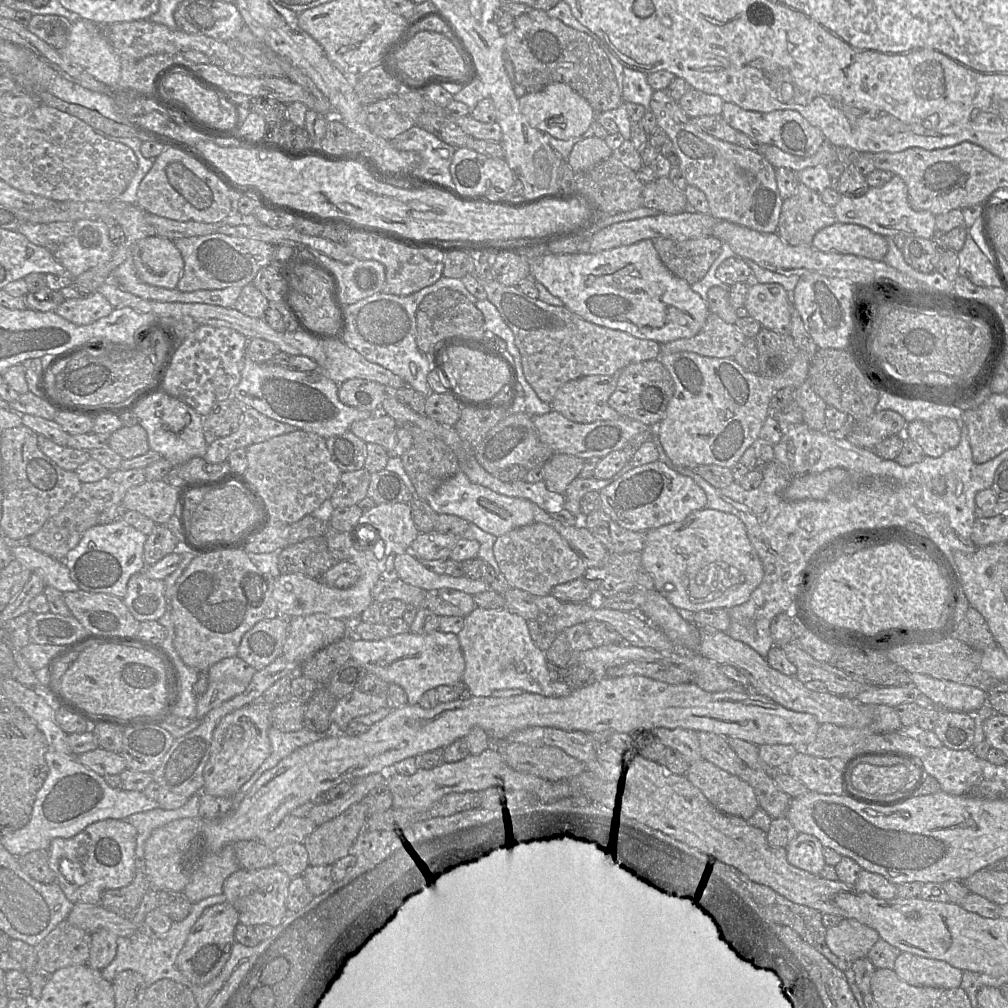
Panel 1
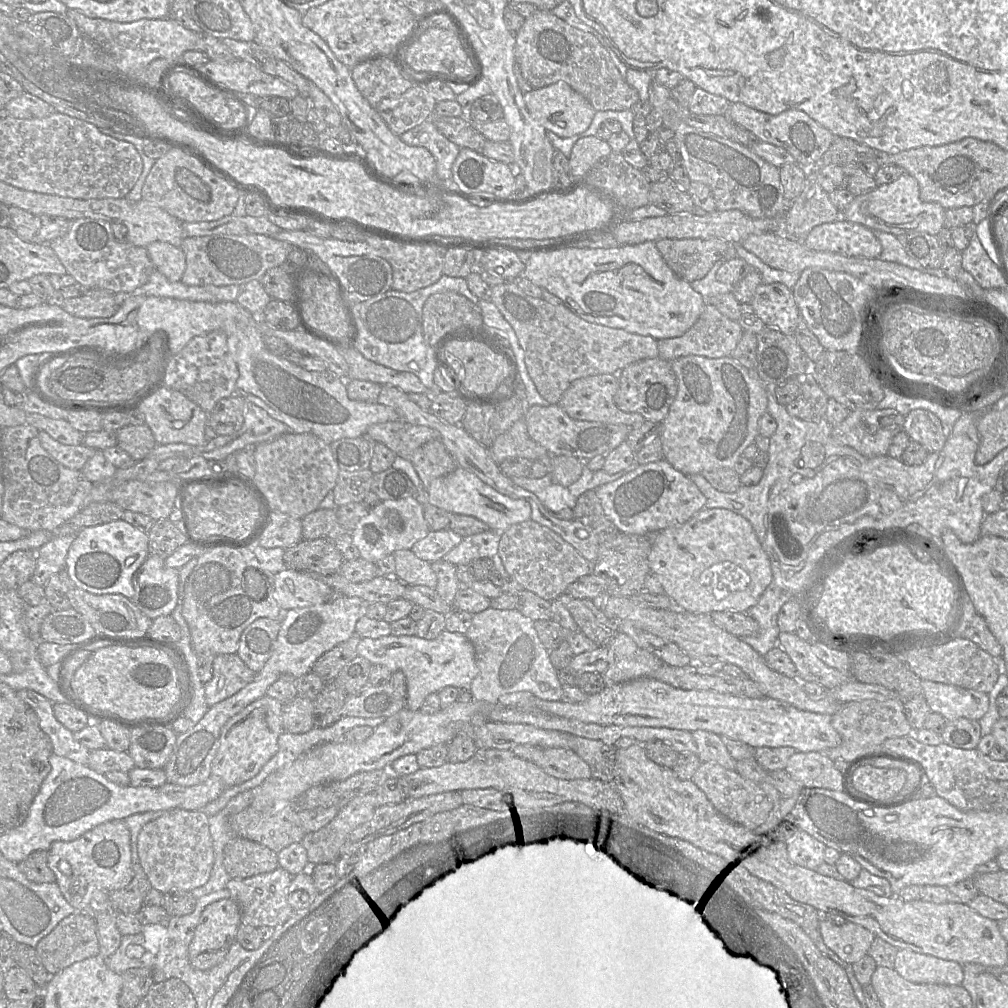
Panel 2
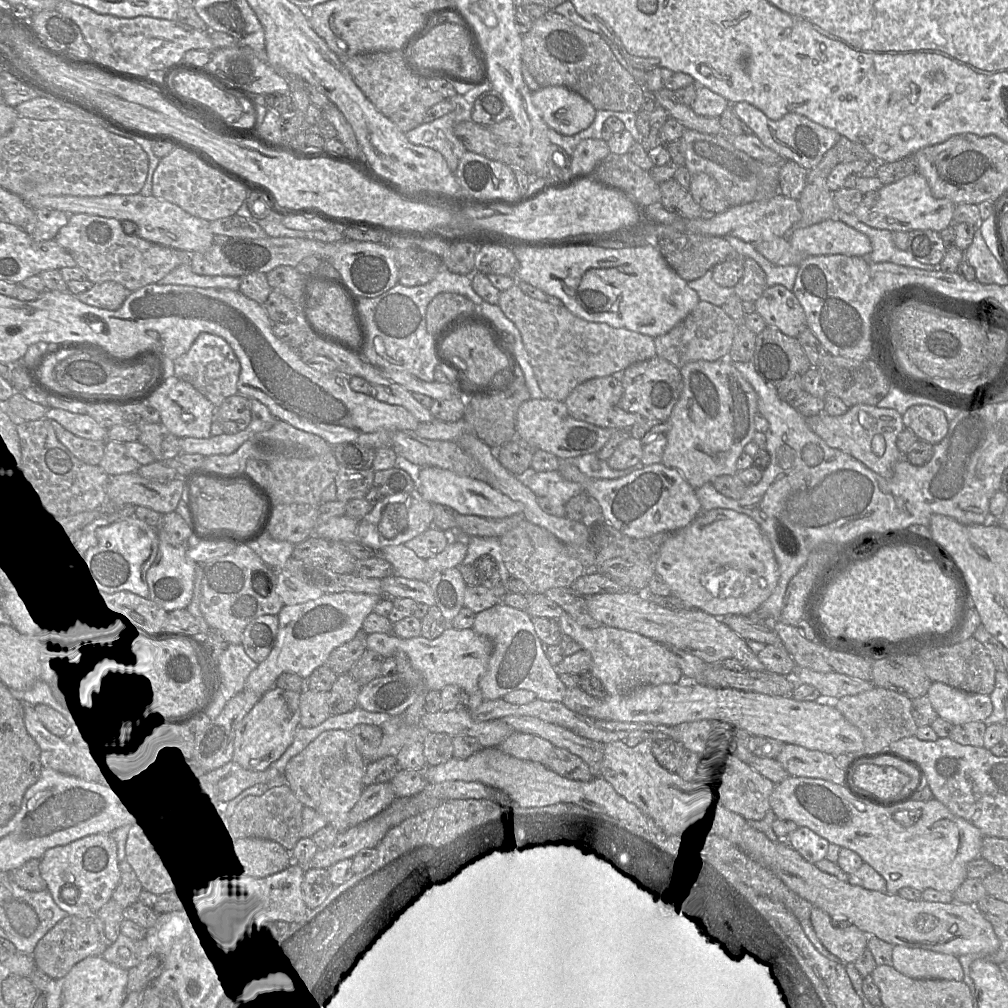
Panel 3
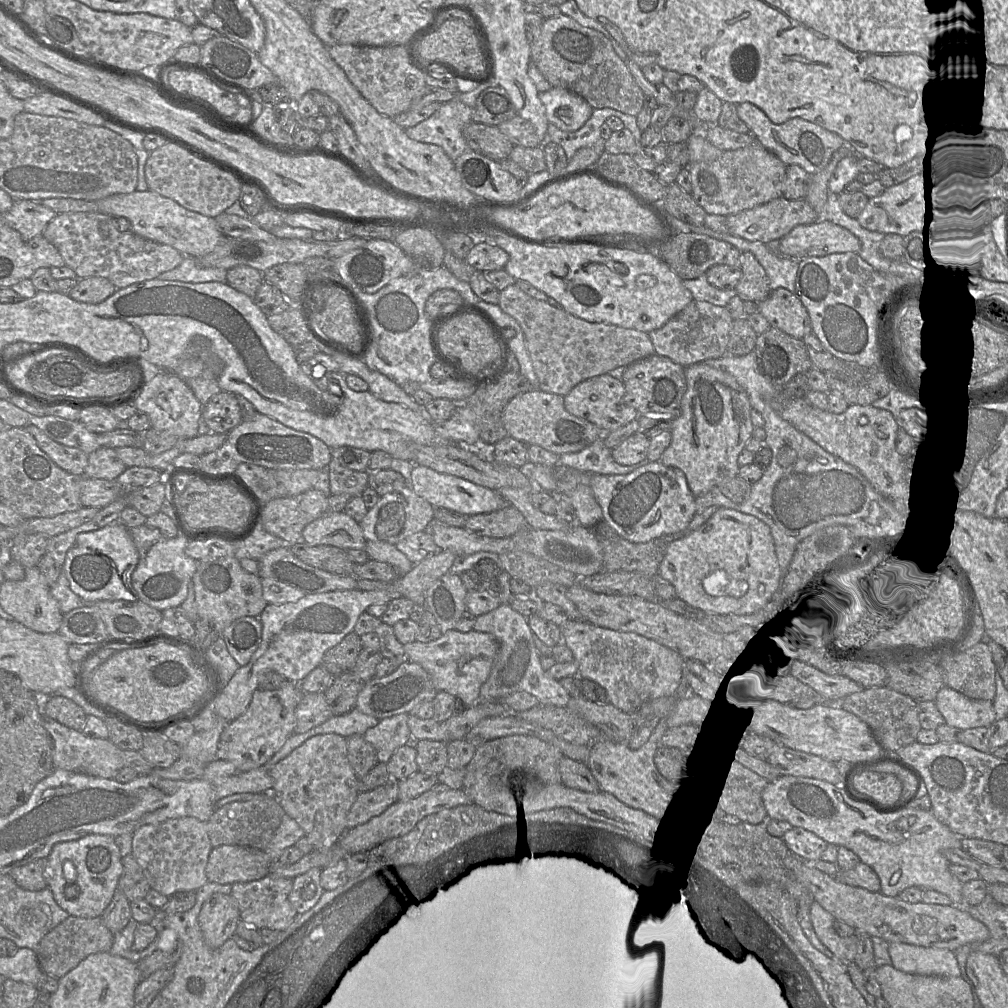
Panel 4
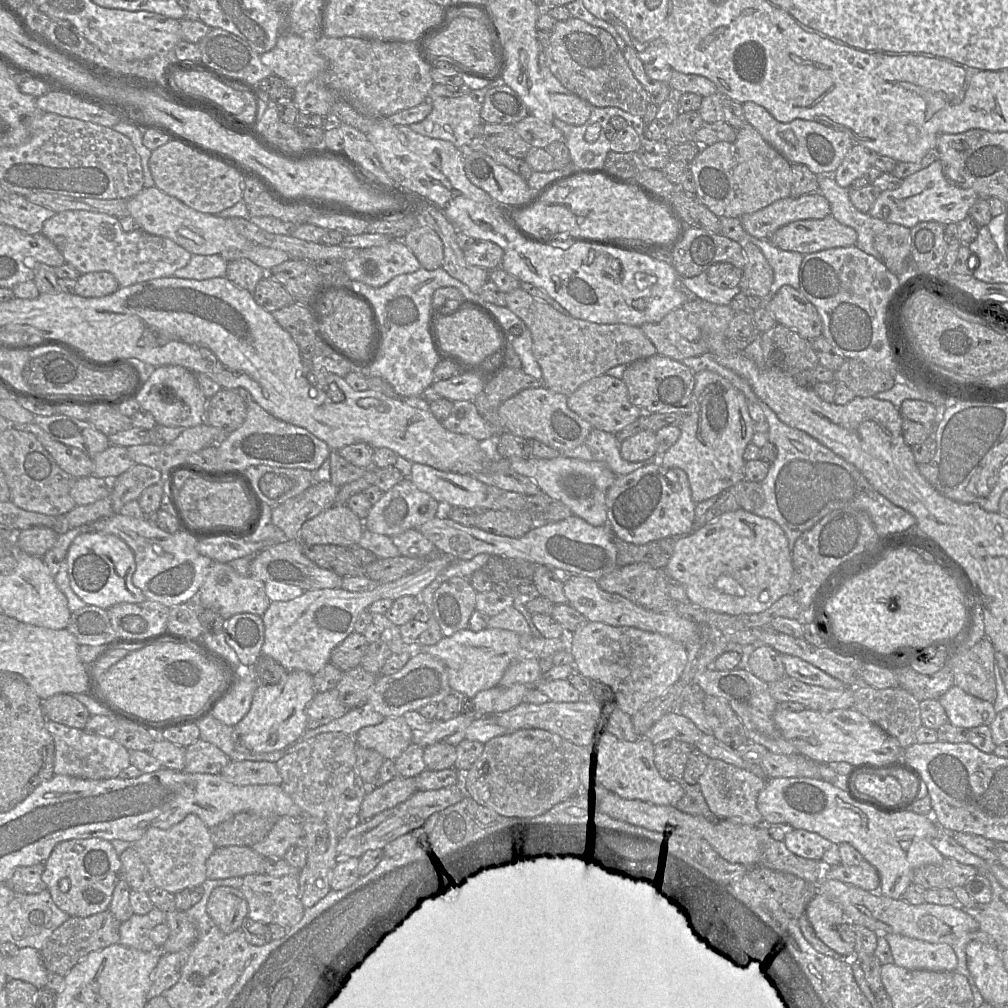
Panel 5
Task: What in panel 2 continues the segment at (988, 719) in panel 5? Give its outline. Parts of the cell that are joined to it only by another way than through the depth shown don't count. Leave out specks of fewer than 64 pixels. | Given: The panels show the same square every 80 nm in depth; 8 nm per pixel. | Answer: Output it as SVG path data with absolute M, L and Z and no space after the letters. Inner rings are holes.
M921 680L922 694L932 712L939 713L947 721L958 718L979 720L989 709L989 697L987 693L971 689L964 689L951 684Z

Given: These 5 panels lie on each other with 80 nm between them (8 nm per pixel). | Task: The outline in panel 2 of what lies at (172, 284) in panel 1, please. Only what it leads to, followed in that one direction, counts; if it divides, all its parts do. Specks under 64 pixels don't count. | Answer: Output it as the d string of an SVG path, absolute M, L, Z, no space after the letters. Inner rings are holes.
M154 241L148 244L146 249L156 270L171 282L181 281L186 270L186 256L180 247Z

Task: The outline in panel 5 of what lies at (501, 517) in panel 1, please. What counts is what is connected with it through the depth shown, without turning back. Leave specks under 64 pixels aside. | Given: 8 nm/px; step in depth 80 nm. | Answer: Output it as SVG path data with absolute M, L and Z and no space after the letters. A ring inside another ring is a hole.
M412 463L409 479L443 507L490 510L483 509L488 485L472 475L445 472L425 464Z

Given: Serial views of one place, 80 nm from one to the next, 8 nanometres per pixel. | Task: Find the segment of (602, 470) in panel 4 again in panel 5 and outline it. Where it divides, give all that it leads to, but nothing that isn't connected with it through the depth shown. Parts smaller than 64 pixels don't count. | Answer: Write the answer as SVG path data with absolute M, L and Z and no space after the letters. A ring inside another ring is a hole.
M593 428L582 445L560 452L569 458L601 462L616 476L629 474L652 463L659 464L657 456L639 462L625 461L620 455L620 443L615 434Z

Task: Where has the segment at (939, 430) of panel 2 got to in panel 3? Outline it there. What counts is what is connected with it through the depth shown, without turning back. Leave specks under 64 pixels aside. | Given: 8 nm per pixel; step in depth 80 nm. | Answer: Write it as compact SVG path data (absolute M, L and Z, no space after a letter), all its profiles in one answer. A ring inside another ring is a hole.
M913 405L902 415L904 427L913 431L918 439L932 445L939 443L948 432L949 422L943 411L929 405Z

